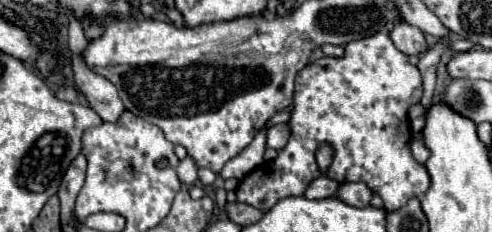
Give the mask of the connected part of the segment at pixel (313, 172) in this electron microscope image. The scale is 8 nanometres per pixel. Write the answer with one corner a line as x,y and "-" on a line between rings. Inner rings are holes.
387,31
351,41
341,59
321,57
305,65
295,79
289,143
279,151
275,161
254,169
239,183
237,201
269,211
279,199
303,195
307,185
319,177
319,165
315,161
319,143
329,143
333,149
333,161
325,175
339,183
367,183
385,201
387,211
401,209
411,197
423,197
431,179
427,169
411,157
407,117
407,109
421,95
419,69
393,45

